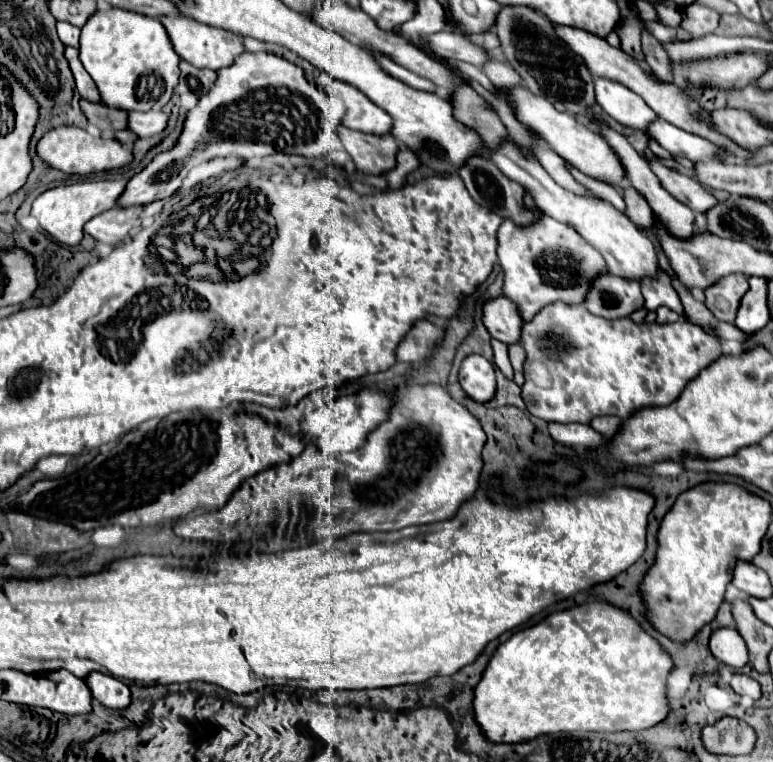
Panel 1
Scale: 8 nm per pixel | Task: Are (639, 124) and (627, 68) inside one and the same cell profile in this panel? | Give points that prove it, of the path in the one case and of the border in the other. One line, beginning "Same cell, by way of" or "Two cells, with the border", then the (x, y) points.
Two cells, with the border (594, 77), (606, 78), (626, 86), (635, 94), (641, 96), (658, 114), (659, 118)

